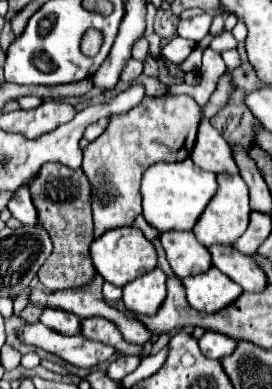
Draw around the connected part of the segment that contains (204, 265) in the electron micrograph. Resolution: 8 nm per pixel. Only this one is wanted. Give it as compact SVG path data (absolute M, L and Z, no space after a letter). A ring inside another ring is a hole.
M166 231L160 235L160 243L174 275L180 279L212 267L208 249L196 241L192 231Z

